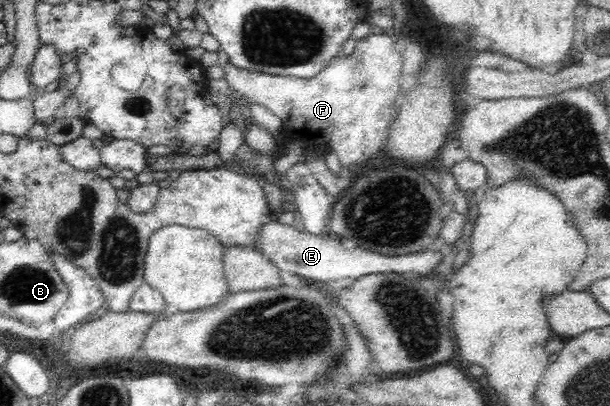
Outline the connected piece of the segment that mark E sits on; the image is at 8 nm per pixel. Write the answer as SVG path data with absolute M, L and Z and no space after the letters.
M276 219L259 227L255 245L270 258L270 261L278 266L278 269L299 275L304 281L306 279L326 281L326 283L331 281L329 284L336 290L332 292L336 293L352 285L354 280L364 273L396 272L401 274L415 273L415 275L424 276L431 272L443 259L440 251L432 249L400 257L380 257L380 255L370 253L370 251L344 248L338 239L325 238L306 231L301 232L290 224L277 222Z

